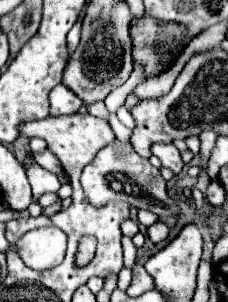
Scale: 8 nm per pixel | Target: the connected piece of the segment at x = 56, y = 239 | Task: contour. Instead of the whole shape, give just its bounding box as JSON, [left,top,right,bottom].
[18,228,66,270]

